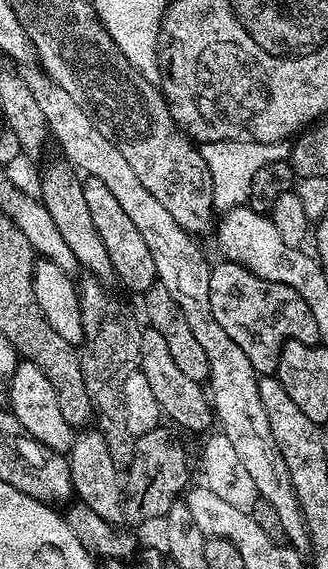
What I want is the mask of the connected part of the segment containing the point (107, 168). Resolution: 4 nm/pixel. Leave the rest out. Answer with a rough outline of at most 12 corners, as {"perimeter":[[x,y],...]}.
{"perimeter":[[38,67],[28,80],[65,160],[140,227],[210,360],[216,421],[274,508],[310,532],[260,375],[216,323],[211,262],[118,146]]}

